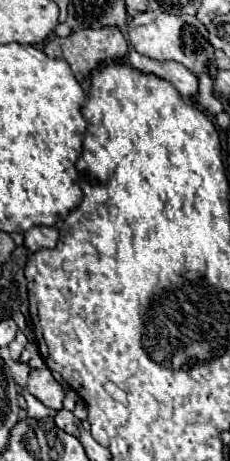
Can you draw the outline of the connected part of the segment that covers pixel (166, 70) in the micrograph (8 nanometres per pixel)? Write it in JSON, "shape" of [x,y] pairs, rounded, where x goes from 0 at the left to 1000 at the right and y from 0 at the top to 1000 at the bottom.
{"shape":[[[578,100],[561,104],[561,139],[613,156],[648,156],[648,161],[683,161],[717,174],[735,174],[796,213],[830,213],[839,204],[857,204],[857,187],[865,187],[865,174],[857,165],[813,152],[796,139],[778,134],[752,134],[752,130],[717,130],[717,134],[691,134],[691,130],[657,130],[657,126],[630,126],[613,121]]]}

